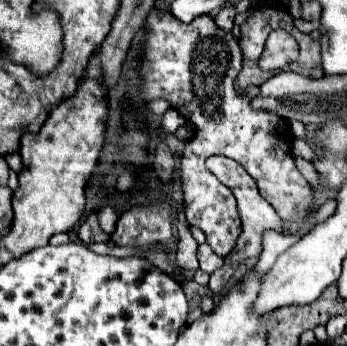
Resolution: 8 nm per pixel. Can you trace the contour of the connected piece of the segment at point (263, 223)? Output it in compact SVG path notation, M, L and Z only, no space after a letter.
M211 156L206 160L206 167L210 172L215 174L219 178L219 182L223 182L225 186L229 186L237 198L237 206L239 206L239 214L241 214L241 220L243 220L243 232L237 240L237 246L233 248L233 252L229 256L225 256L225 266L221 270L216 270L211 274L211 280L209 280L209 290L213 294L221 294L225 290L225 286L229 284L229 280L233 275L233 272L237 270L239 264L247 262L249 258L257 258L261 254L261 240L263 240L263 232L265 230L275 230L279 234L289 234L289 228L285 226L285 222L277 216L277 212L271 208L271 204L267 200L261 198L257 186L253 184L251 176L235 162L235 160L229 160L225 156Z

